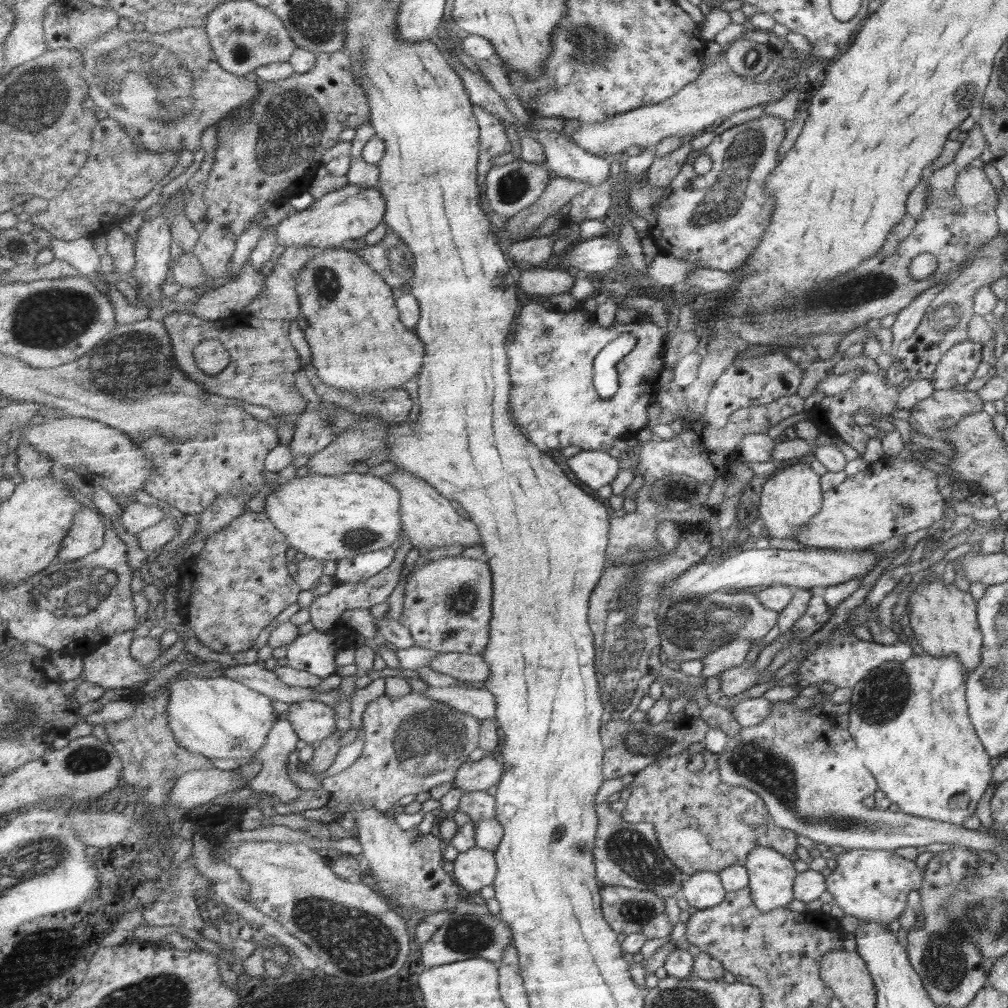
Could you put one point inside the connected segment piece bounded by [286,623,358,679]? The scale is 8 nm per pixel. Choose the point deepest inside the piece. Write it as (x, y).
(316, 652)

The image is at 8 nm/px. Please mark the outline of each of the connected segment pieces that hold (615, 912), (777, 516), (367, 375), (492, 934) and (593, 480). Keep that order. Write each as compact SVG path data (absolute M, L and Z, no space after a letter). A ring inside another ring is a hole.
M606 885L602 887L602 910L607 921L615 931L625 935L645 933L646 939L663 938L670 936L673 923L670 923L665 914L663 898L651 890L635 890L625 886Z
M799 459L795 464L771 473L762 485L757 508L760 524L765 526L769 537L777 540L793 539L793 534L819 512L822 494L819 477L810 465L805 463L805 459Z
M325 248L299 271L301 316L307 320L304 336L310 345L311 364L327 386L365 396L401 388L419 376L427 354L425 342L403 324L392 287L360 253Z
M459 911L451 913L449 918L437 928L435 936L429 938L421 946L421 955L423 964L433 967L437 965L451 964L451 962L461 962L471 958L485 958L499 965L505 950L514 944L513 927L511 923L503 918L495 916L479 916L472 914L471 911Z
M581 450L566 460L576 478L595 490L613 484L621 471L619 462L619 454L595 450Z

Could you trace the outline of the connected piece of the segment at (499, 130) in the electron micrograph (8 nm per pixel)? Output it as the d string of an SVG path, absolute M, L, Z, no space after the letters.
M474 104L474 113L480 126L479 185L485 187L497 155L511 153L513 146L507 138L502 122L487 109Z

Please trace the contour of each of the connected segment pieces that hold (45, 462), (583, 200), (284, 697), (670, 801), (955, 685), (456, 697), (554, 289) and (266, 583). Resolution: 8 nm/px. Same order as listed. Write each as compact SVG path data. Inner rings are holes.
M21 442L15 452L18 456L19 474L24 480L46 477L51 474L55 460L51 459L49 454L39 451L29 442Z
M609 181L601 187L589 187L581 196L573 197L566 209L568 221L582 223L586 220L597 220L602 222L613 202L614 196L611 194Z
M245 664L245 666L225 666L223 671L225 678L241 682L245 686L249 686L251 690L265 694L271 699L279 700L288 704L298 703L303 700L311 699L323 701L334 708L337 704L337 690L329 693L321 693L320 691L305 688L296 688L288 686L282 682L274 671L267 670L259 664Z
M695 743L682 754L672 755L662 760L653 762L643 771L635 774L631 786L631 794L626 800L622 817L625 821L635 823L637 826L646 826L650 823L657 829L659 844L665 854L673 859L675 865L685 873L693 875L697 872L713 872L717 875L719 870L731 865L745 864L747 854L756 847L769 847L785 858L797 860L795 846L797 835L791 830L775 826L767 812L766 805L754 791L747 790L743 786L729 786L718 777L718 755L706 752L703 743ZM700 753L703 756L705 767L698 772L689 770L689 756Z
M923 653L904 662L885 662L851 688L846 729L863 751L864 766L875 779L878 790L897 806L900 814L963 825L963 820L975 812L981 794L992 780L990 757L967 718L964 674L953 654L934 658Z
M431 687L421 694L441 701L455 709L475 715L481 720L496 720L497 698L489 689L460 687Z
M544 266L519 268L520 289L529 295L551 296L570 293L580 274Z
M247 511L227 528L213 533L205 540L199 556L192 556L181 566L178 587L178 614L195 637L210 650L234 655L253 648L261 630L269 626L285 608L297 603L302 587L287 568L287 535L275 526L271 517L262 512Z

